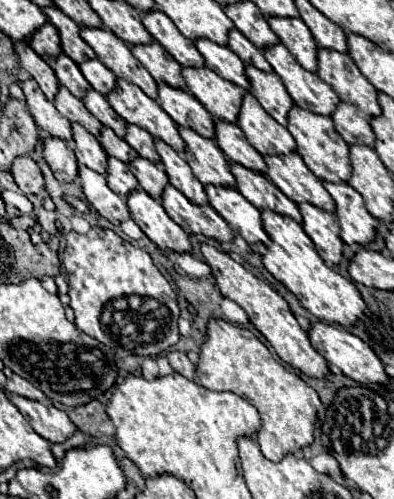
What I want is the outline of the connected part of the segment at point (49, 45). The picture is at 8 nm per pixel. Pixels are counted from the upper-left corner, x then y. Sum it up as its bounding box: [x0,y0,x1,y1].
[29,24,61,66]

